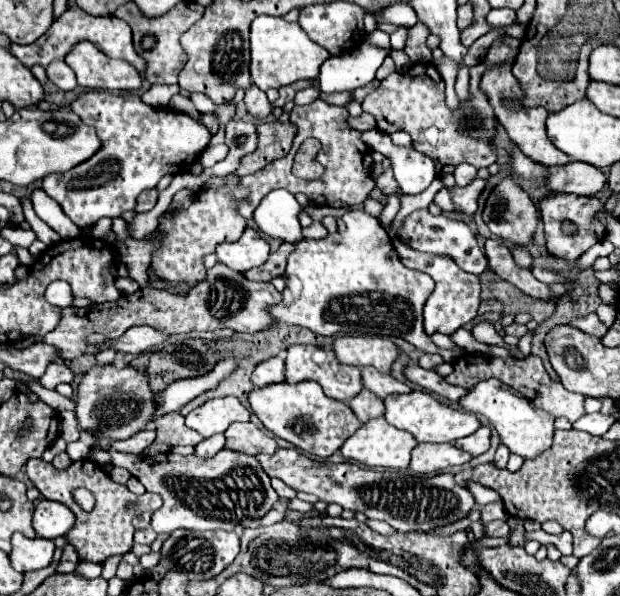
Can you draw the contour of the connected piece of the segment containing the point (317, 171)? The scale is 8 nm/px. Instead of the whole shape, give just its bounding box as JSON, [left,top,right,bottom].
[292,138,324,180]

